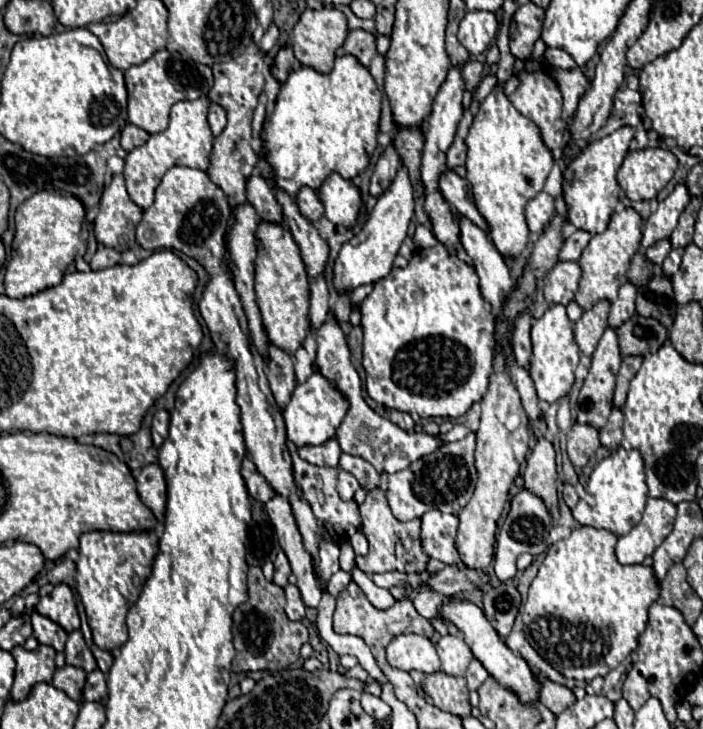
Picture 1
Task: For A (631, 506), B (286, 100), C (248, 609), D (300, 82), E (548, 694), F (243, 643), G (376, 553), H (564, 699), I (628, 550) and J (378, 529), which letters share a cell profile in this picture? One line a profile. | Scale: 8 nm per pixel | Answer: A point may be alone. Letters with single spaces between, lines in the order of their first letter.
A
B D
C F
E H
G J
I

